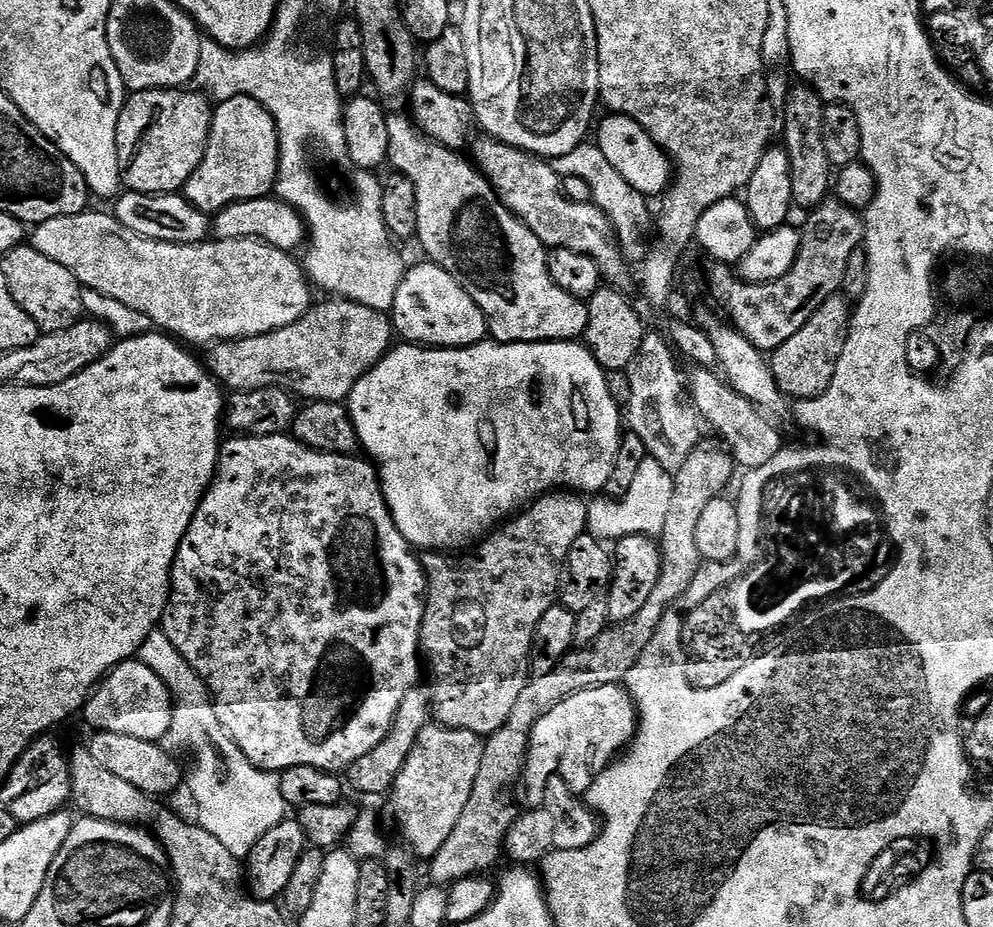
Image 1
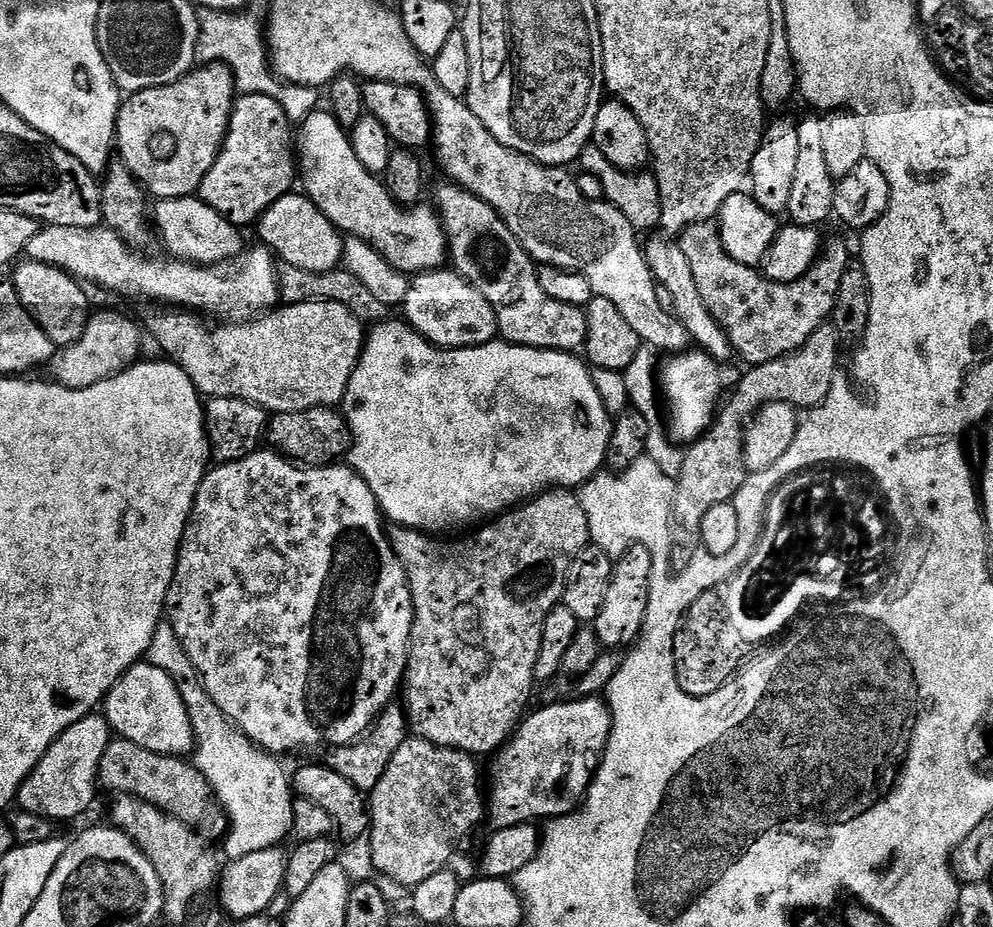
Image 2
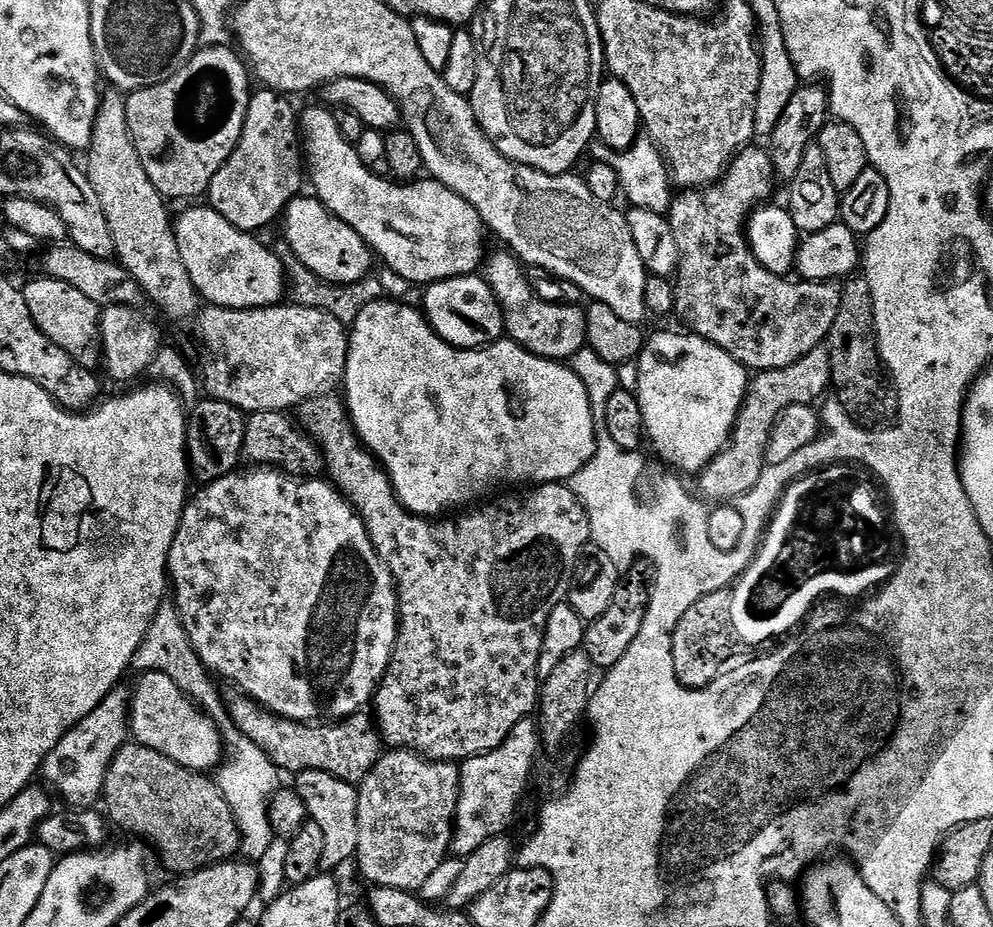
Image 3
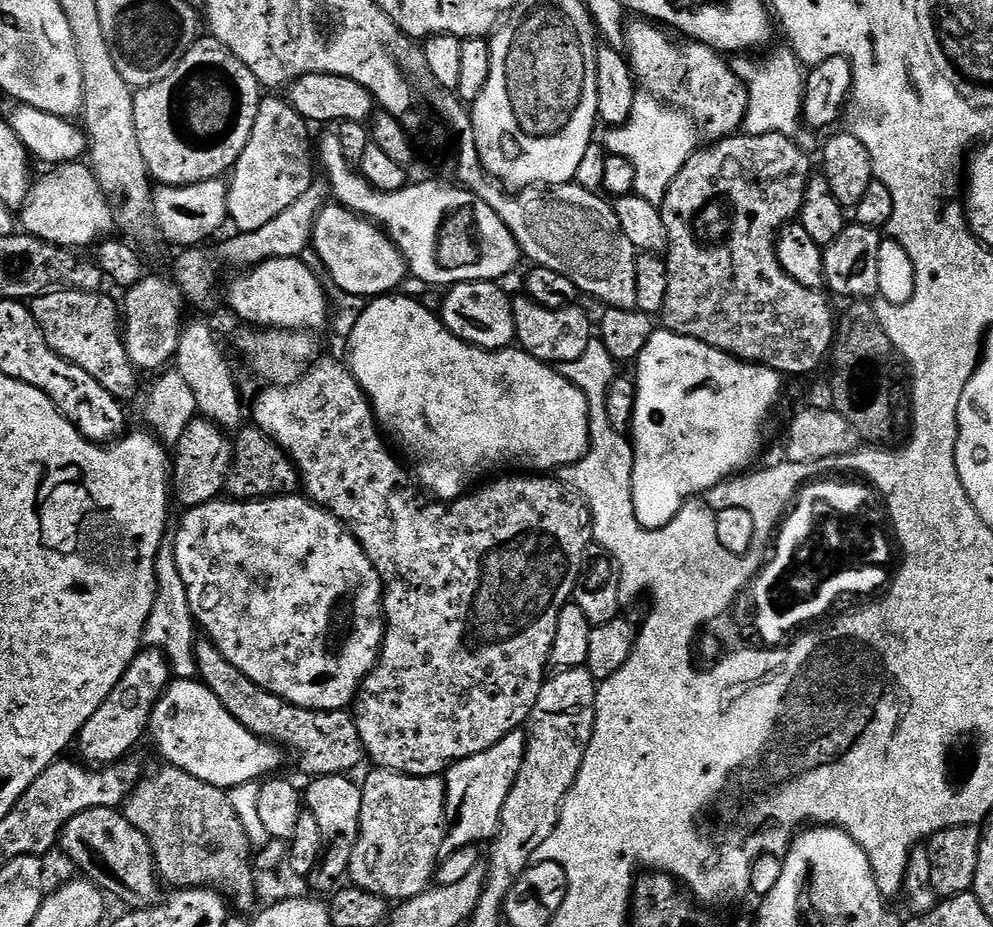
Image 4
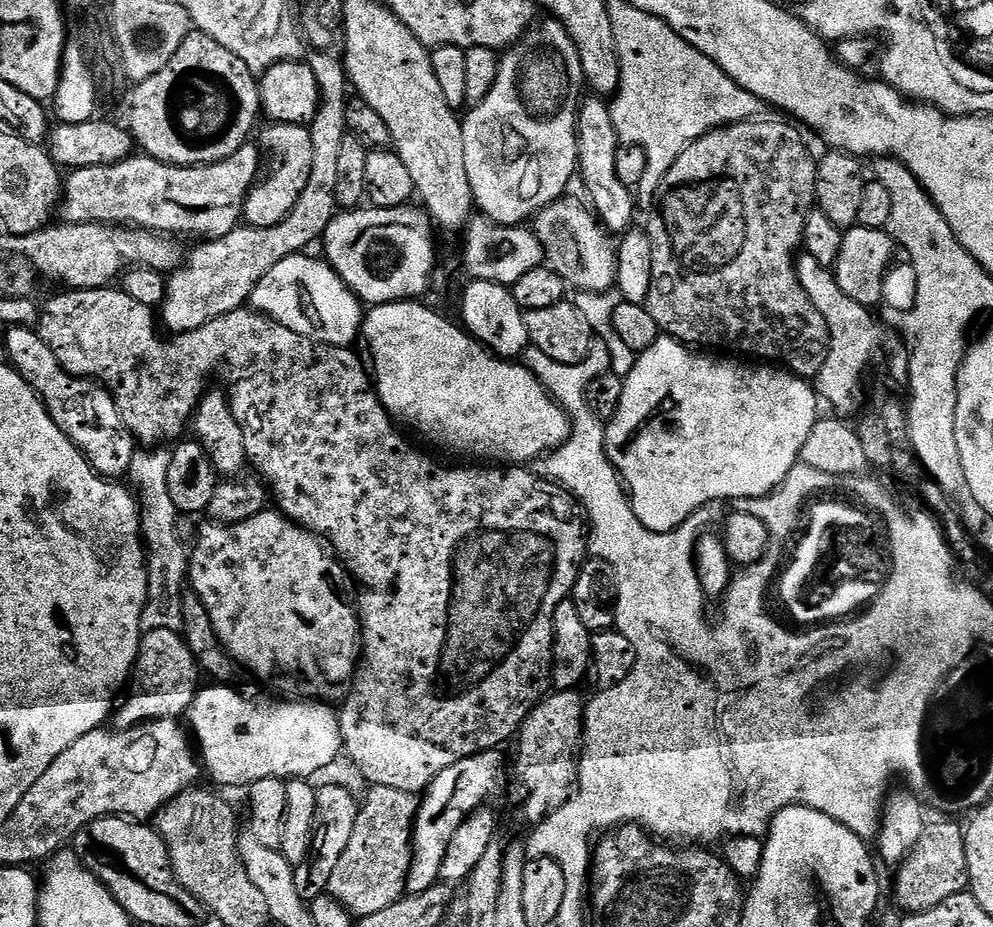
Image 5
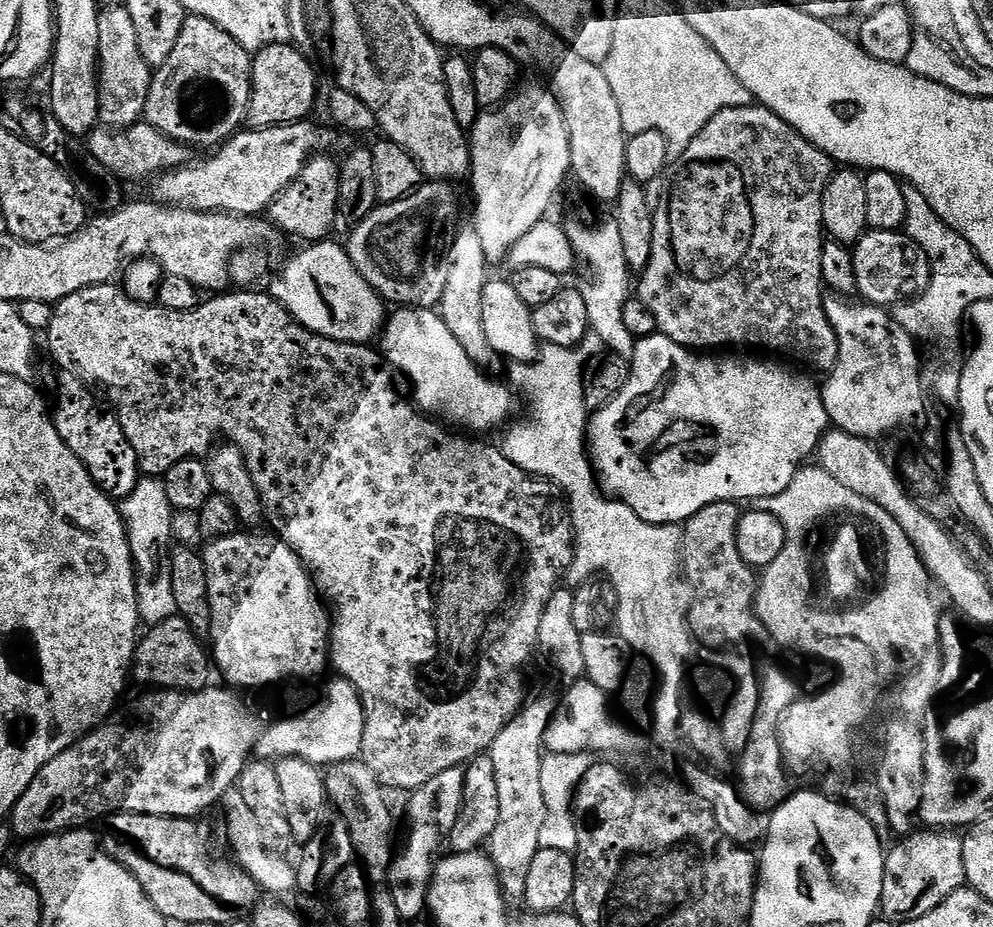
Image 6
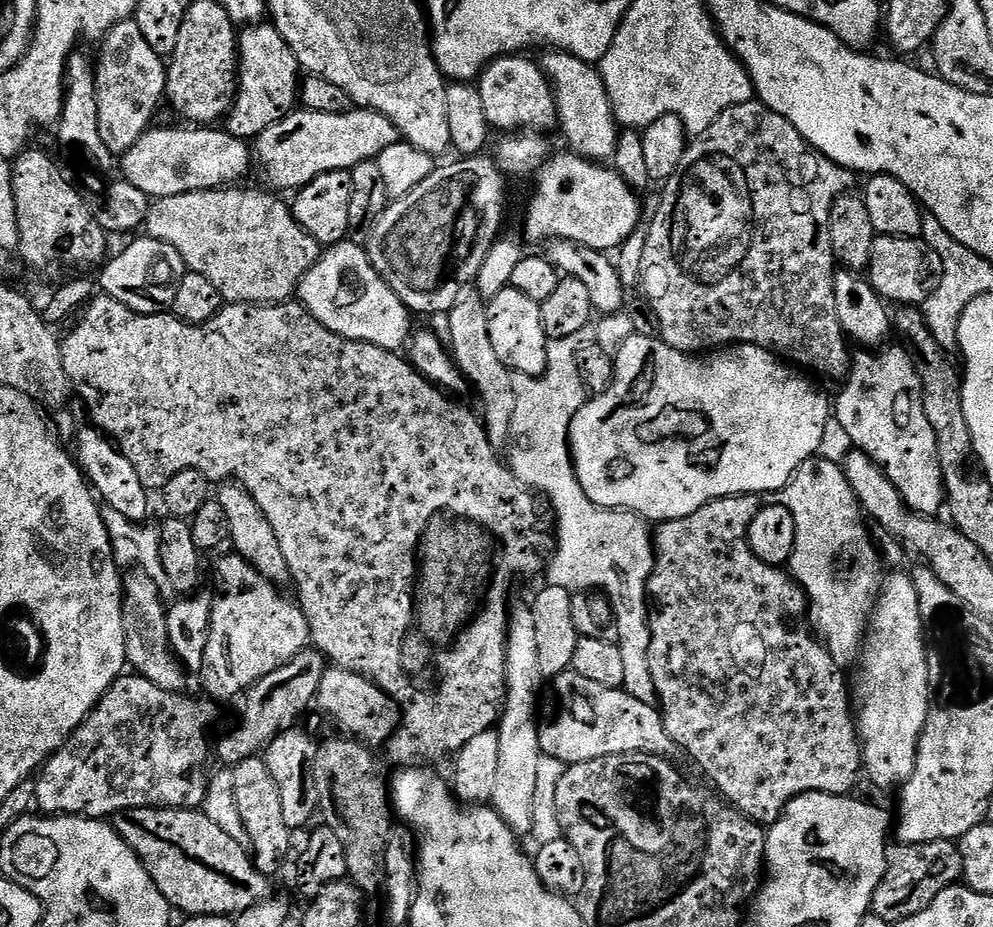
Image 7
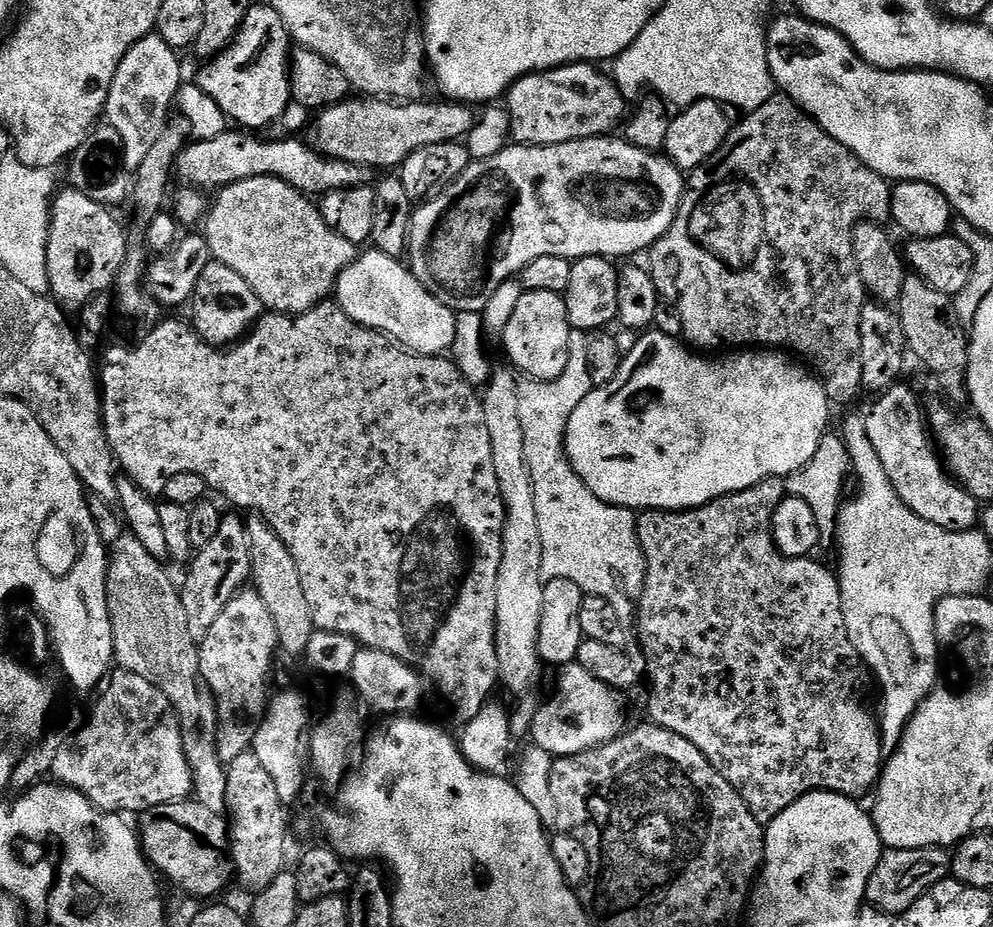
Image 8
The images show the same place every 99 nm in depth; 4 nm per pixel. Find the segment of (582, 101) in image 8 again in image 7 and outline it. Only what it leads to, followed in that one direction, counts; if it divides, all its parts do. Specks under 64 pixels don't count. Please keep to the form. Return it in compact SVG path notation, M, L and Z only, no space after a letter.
M524 54L502 56L492 61L478 77L478 87L482 94L482 110L486 110L489 125L493 129L501 128L501 133L512 134L517 130L531 130L533 133L540 134L545 131L543 128L557 127L556 96L552 92L552 86L539 63L535 59L527 60L528 58Z

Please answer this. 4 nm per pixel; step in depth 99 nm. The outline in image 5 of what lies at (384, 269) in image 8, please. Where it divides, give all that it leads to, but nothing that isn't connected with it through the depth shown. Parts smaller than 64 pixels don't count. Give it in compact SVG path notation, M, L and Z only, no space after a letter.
M297 254L290 258L282 258L282 262L278 262L278 266L274 266L274 270L270 270L270 274L266 274L266 278L262 278L262 282L258 282L258 286L252 291L252 299L250 301L251 307L257 312L261 312L264 316L269 316L270 319L278 321L282 326L286 326L290 330L294 330L294 334L302 334L306 338L311 340L317 340L319 344L332 344L335 348L342 348L351 345L352 339L359 337L362 332L362 325L366 315L365 309L362 307L362 301L355 296L348 289L348 286L344 279L339 276L337 272L332 268L332 265L328 263L327 259L319 258L315 260L314 257L308 256L312 254Z

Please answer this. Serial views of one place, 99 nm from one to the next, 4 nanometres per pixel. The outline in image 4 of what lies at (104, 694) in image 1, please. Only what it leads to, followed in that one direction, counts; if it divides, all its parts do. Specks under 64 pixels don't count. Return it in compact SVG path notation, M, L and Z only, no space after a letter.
M173 679L169 683L152 711L150 740L151 736L171 767L186 770L215 788L231 790L279 773L281 749L246 730L199 679Z

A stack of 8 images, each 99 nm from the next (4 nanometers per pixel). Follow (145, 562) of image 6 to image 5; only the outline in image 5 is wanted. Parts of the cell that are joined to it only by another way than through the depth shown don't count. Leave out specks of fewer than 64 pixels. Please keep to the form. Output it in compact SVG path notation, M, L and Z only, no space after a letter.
M140 450L132 459L128 471L130 480L133 480L131 483L138 493L140 531L144 537L148 562L148 600L144 604L140 619L140 627L144 632L154 630L180 632L184 627L182 606L188 580L189 553L186 551L186 544L184 548L183 542L180 541L182 514L170 499L170 489L166 483L166 470L170 470L171 457L171 451L168 450Z

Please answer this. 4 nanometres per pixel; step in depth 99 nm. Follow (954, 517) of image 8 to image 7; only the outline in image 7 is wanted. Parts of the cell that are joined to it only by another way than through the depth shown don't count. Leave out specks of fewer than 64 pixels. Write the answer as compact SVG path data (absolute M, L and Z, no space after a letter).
M899 347L855 353L842 384L844 389L836 400L834 396L834 419L842 422L846 434L850 434L853 449L865 452L888 475L913 512L936 518L946 504L938 442L922 406L924 391L919 371L907 347Z

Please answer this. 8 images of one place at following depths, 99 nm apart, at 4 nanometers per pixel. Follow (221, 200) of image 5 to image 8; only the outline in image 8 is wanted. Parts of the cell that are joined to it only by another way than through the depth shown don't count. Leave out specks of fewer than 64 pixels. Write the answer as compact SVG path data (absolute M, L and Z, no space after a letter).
M349 98L333 108L325 108L315 117L311 125L311 147L330 160L341 160L351 164L361 164L364 168L379 170L396 170L414 154L414 150L422 150L435 144L451 144L467 137L472 128L474 112L469 105L459 102L443 102L444 104L424 104L425 102L393 102L388 98Z

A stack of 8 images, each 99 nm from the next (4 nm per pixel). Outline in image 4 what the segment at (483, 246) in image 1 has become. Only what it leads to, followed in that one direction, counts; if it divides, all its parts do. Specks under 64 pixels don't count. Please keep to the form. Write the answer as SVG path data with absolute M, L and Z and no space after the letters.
M520 294L512 300L512 317L516 327L515 343L535 360L542 360L549 366L569 364L588 349L594 340L594 324L588 321L580 306L566 308L543 308L527 296Z

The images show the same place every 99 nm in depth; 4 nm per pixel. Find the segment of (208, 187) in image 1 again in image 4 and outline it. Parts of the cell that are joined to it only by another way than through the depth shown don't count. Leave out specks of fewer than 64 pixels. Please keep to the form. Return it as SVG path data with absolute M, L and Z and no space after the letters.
M261 99L258 106L258 114L254 118L254 126L250 130L250 138L246 142L246 150L238 158L236 167L231 169L230 177L226 184L228 192L227 219L237 225L239 231L249 232L258 230L258 226L266 226L270 218L278 218L286 206L290 206L295 200L303 196L310 187L312 178L312 162L314 166L314 148L308 145L309 121L303 120L287 99L268 100Z

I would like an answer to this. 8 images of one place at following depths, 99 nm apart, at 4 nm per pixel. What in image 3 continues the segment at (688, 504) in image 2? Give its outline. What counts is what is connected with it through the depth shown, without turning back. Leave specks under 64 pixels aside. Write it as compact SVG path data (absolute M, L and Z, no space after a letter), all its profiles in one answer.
M824 346L810 350L806 358L785 368L755 373L727 444L698 474L700 488L705 492L703 495L709 501L716 500L712 502L732 502L754 490L758 478L762 478L762 470L766 466L766 446L780 415L792 404L815 405L816 399L824 391L829 391L831 383L830 354Z

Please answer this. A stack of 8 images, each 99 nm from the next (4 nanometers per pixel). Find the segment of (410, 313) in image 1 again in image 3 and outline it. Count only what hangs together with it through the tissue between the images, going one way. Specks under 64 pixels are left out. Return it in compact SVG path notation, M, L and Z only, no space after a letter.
M483 275L455 277L427 285L422 311L442 339L461 348L486 348L497 340L505 339L504 312L498 298Z

